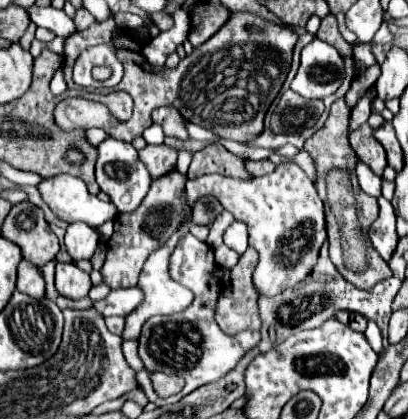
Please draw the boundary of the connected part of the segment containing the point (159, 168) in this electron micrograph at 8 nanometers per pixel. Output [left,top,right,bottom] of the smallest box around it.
[139,144,177,180]

